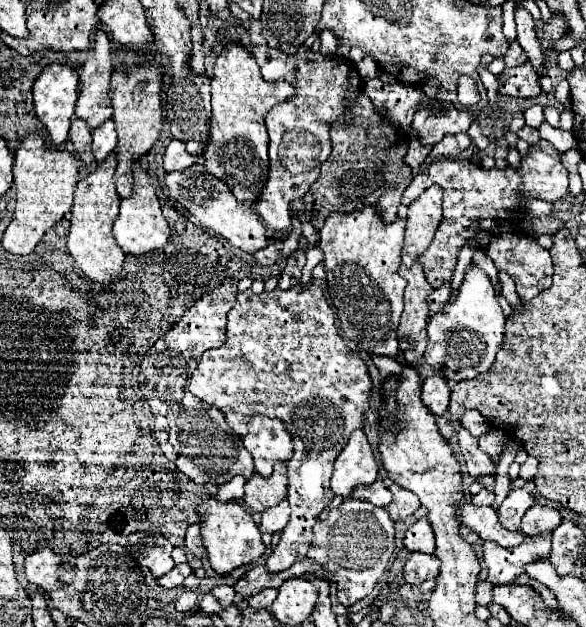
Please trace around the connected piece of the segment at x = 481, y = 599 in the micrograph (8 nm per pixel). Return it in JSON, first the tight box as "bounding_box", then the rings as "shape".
{"bounding_box":[475,580,493,606],"shape":[[[483,580],[483,582],[477,584],[475,598],[477,598],[479,606],[489,606],[491,604],[491,594],[493,594],[493,584],[489,584],[487,580]]]}

